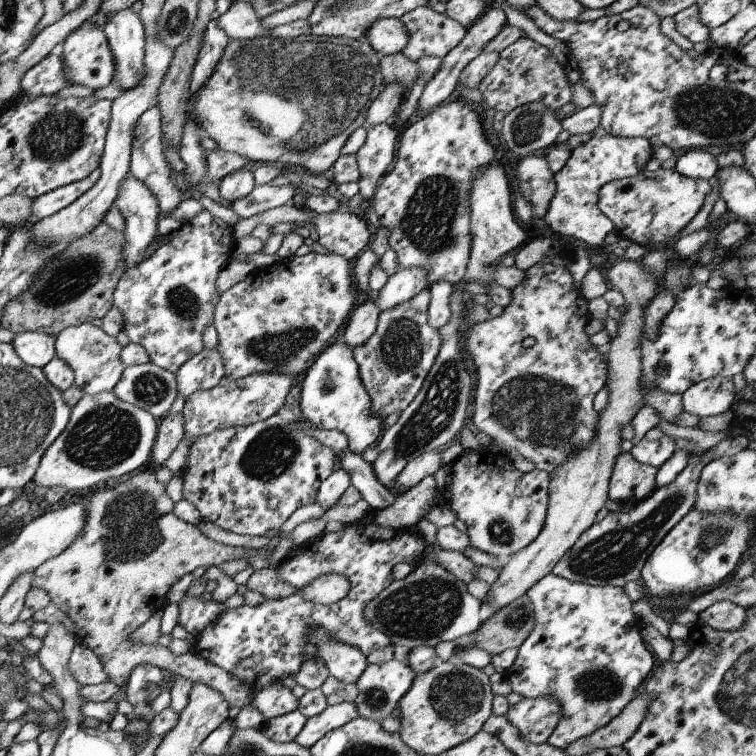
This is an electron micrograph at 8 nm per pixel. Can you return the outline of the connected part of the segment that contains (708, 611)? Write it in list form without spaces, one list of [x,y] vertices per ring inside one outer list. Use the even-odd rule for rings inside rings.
[[[717,601],[698,612],[701,627],[730,631],[742,627],[745,615],[744,608],[729,601]]]

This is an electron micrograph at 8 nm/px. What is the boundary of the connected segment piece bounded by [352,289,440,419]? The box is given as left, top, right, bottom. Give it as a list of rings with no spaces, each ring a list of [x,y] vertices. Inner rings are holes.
[[[421,290],[411,299],[378,313],[373,334],[365,342],[352,348],[359,376],[371,401],[371,412],[385,417],[402,411],[422,387],[425,375],[435,360],[440,336],[427,325],[426,310],[430,294]]]

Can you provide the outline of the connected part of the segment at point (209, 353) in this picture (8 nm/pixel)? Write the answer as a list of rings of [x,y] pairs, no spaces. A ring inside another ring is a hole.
[[[202,348],[174,372],[177,395],[185,398],[196,390],[210,389],[223,375],[224,366],[218,350]]]

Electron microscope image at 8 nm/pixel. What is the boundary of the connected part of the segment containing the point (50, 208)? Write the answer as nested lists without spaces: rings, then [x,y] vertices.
[[[99,169],[92,170],[84,179],[60,186],[32,200],[31,221],[39,220],[65,208],[93,186],[99,176]]]

